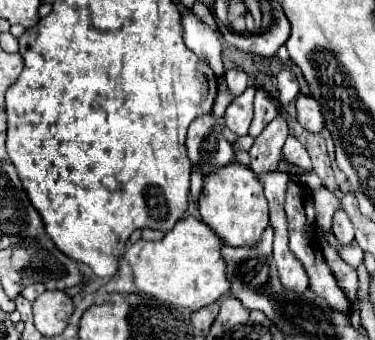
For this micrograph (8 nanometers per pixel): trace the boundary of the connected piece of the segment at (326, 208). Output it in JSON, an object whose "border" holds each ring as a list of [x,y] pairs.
{"border":[[[322,188],[320,192],[314,192],[314,202],[318,208],[316,224],[324,228],[332,228],[332,214],[340,208],[340,200],[334,198],[334,194],[328,188]]]}

